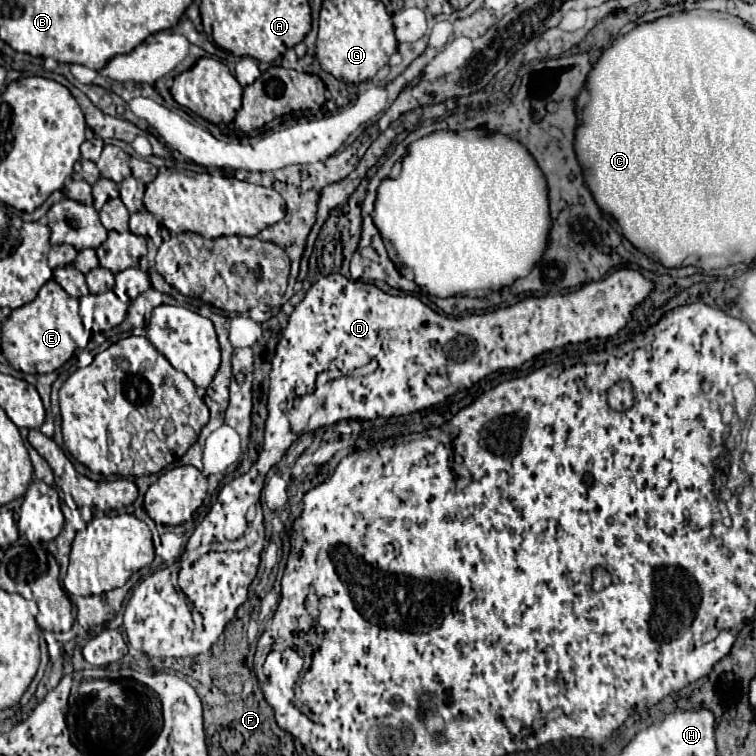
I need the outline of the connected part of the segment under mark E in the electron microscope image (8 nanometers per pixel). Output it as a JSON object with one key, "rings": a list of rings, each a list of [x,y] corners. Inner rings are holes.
{"rings":[[[47,281],[37,297],[11,311],[9,319],[2,326],[1,351],[11,367],[23,373],[51,373],[59,369],[77,349],[87,347],[91,332],[85,331],[79,317],[79,301],[63,291],[57,281]]]}

